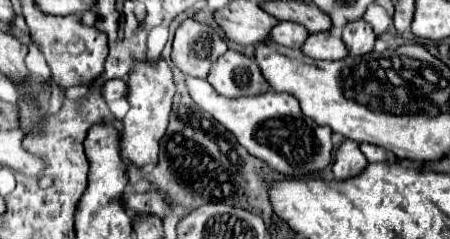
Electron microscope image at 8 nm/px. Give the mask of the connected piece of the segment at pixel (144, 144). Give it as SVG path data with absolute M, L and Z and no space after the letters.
M160 58L156 64L150 62L138 62L138 66L128 76L128 102L130 110L122 120L122 158L138 168L150 166L158 162L158 142L164 136L168 128L168 116L172 108L172 96L176 92L172 70L170 66Z

